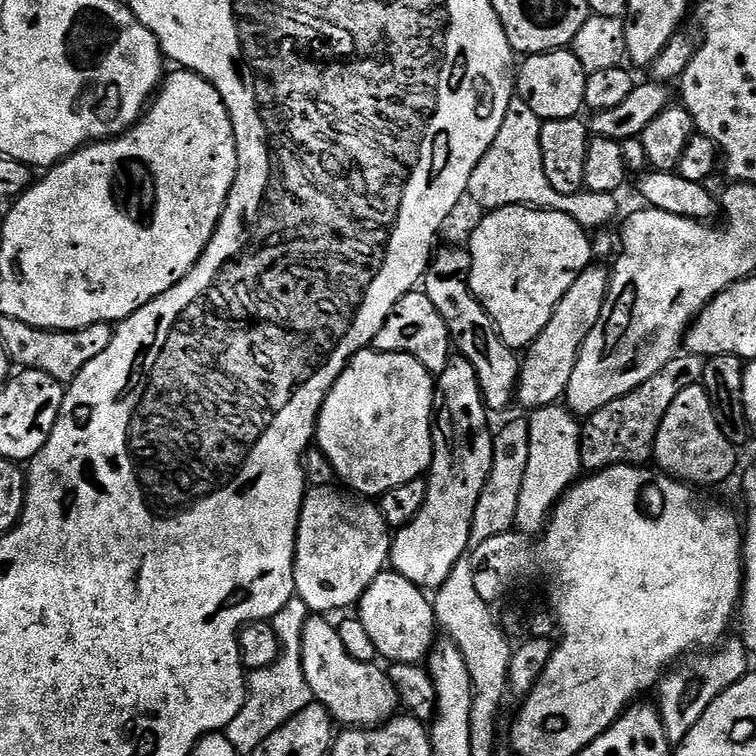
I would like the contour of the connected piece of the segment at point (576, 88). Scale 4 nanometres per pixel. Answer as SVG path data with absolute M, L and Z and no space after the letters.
M570 50L533 52L525 55L523 60L524 65L519 65L516 74L514 92L526 102L526 106L530 106L530 110L534 110L534 114L538 114L540 121L581 115L589 72L575 54Z

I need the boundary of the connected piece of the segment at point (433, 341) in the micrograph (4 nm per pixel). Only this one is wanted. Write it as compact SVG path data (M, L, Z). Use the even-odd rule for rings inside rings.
M422 290L410 291L398 301L394 310L390 310L386 322L382 322L382 330L378 330L371 347L377 352L406 354L422 362L422 366L426 366L426 370L433 374L446 370L454 355L452 335L448 332L446 322L442 314L438 314L434 302L430 302L430 298Z

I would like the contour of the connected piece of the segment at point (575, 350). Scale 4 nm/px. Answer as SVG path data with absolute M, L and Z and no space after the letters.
M590 266L578 274L574 286L570 286L570 290L566 290L558 302L550 322L546 322L546 330L542 330L542 334L538 334L538 338L523 353L518 400L528 410L544 408L547 404L555 404L567 397L570 374L574 374L582 342L586 342L590 330L594 330L608 296L609 269L596 267Z

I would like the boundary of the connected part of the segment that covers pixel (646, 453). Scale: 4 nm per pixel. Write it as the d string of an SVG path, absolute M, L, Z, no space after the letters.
M685 351L676 355L654 378L642 382L638 390L630 390L622 398L602 406L593 416L583 421L580 430L580 463L589 473L601 472L604 468L612 468L616 464L645 463L644 459L652 456L652 448L656 445L658 426L662 426L662 418L666 418L666 410L690 386L701 383L704 378L705 357L696 356Z

